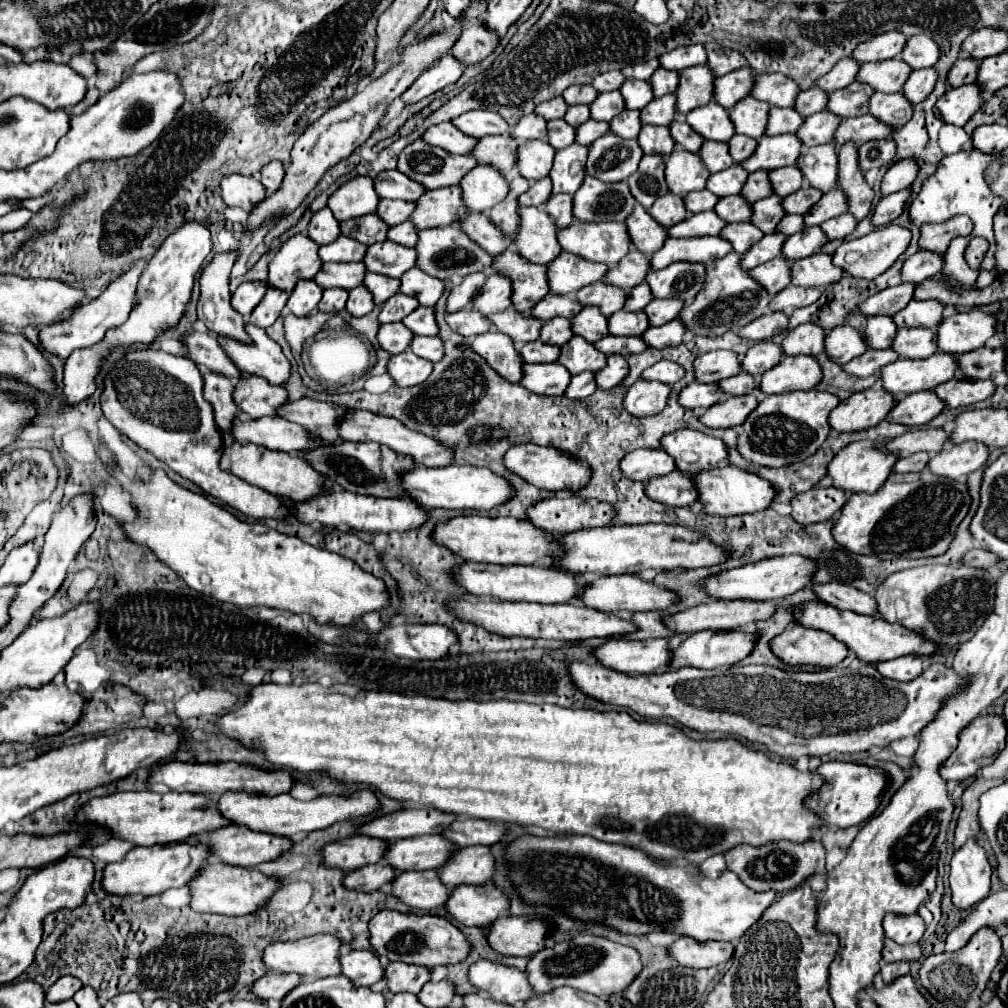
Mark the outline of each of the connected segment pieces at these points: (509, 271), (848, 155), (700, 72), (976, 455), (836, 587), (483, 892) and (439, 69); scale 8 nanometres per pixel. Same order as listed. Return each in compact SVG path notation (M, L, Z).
M512 249L496 255L490 269L512 281L512 307L518 313L528 313L550 291L546 265L528 263Z
M848 143L838 151L838 189L848 197L848 211L856 221L868 217L874 201L874 191L866 185L858 167L858 147Z
M696 65L680 71L680 83L676 89L676 111L680 115L702 107L712 101L712 71L708 65Z
M964 441L960 445L948 445L928 461L928 471L938 477L964 479L972 471L986 465L988 447L978 441Z
M814 583L812 591L820 601L824 601L836 609L848 609L848 611L862 613L862 615L876 615L876 605L872 601L872 595L862 593L862 591L854 589L852 585Z
M456 885L442 905L462 925L490 925L508 909L508 897L494 885Z
M444 55L432 69L424 71L416 81L414 85L408 89L408 93L404 93L404 103L416 103L440 89L444 89L446 85L454 85L460 75L462 75L462 63L452 55Z

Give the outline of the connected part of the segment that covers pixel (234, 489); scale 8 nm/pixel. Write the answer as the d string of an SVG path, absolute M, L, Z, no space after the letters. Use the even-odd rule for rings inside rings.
M128 349L120 359L112 363L112 369L104 377L104 389L100 395L104 417L122 431L128 439L144 447L146 451L154 453L160 461L164 461L174 473L182 475L184 479L196 483L208 495L220 499L224 505L242 511L248 517L256 519L284 519L284 509L280 509L280 499L232 477L232 473L224 473L220 469L220 449L222 449L222 433L214 421L212 405L202 397L202 375L196 363L188 357L178 357L164 353L160 349Z

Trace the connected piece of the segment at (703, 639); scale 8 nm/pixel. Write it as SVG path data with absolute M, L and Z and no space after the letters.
M724 631L724 633L694 633L686 637L678 647L672 647L670 669L680 667L698 667L698 669L716 669L730 667L736 661L750 655L756 633L746 631Z

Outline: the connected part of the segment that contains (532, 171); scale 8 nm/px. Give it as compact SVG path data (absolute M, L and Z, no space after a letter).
M520 141L516 149L516 167L528 181L536 181L548 175L552 167L554 149L546 141Z

